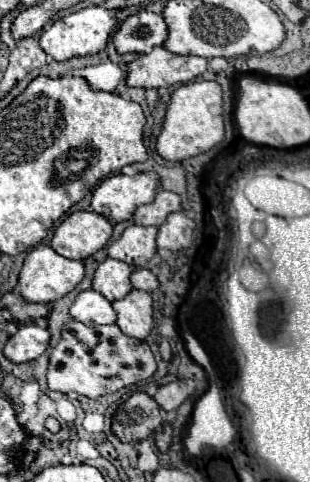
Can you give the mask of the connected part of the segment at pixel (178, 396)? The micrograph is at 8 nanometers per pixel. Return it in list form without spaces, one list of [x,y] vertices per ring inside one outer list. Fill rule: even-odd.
[[[180,380],[180,382],[170,382],[166,386],[160,386],[158,392],[154,394],[154,400],[168,412],[180,408],[180,404],[192,396],[196,390],[194,380]]]

